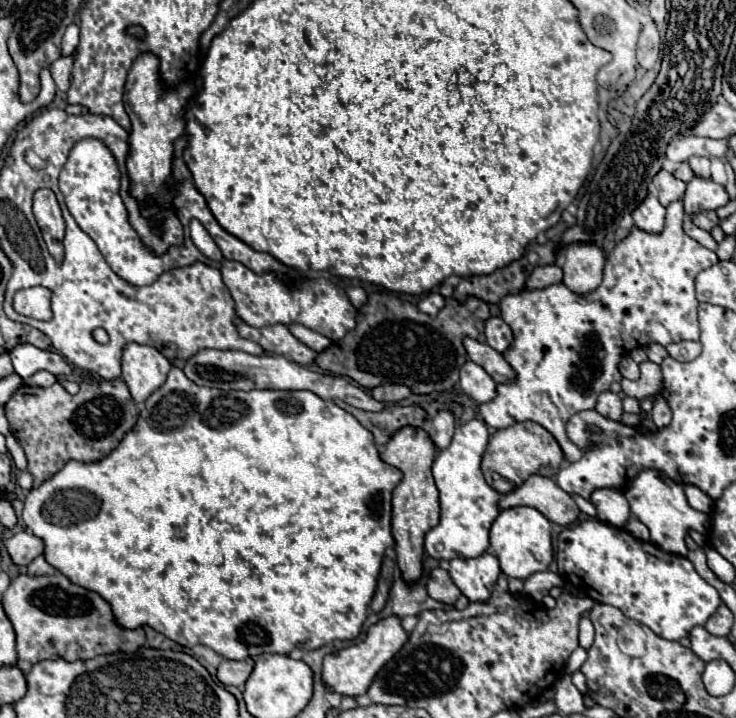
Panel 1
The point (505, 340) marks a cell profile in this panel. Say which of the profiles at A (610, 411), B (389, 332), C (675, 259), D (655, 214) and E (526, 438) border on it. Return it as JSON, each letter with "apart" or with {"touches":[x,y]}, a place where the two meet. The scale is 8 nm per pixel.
{"A":"apart","B":{"touches":[484,327]},"C":{"touches":[509,328]},"D":"apart","E":"apart"}

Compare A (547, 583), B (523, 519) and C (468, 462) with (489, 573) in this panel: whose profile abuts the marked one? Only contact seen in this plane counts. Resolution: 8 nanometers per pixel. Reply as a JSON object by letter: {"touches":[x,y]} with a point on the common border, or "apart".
{"A":"apart","B":{"touches":[497,560]},"C":{"touches":[468,558]}}

